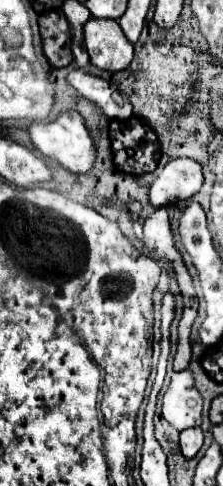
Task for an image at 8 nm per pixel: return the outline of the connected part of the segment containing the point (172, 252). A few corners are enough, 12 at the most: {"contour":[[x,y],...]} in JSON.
{"contour":[[165,209],[145,219],[143,241],[157,257],[171,261],[177,283],[191,287],[191,277],[173,245]]}

